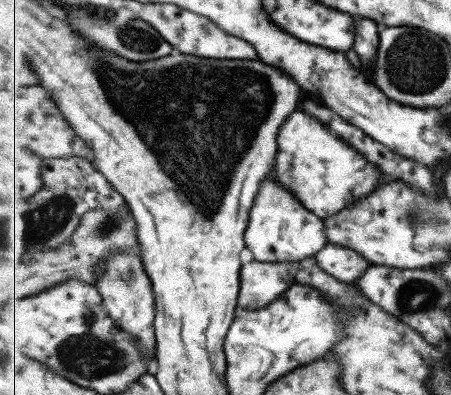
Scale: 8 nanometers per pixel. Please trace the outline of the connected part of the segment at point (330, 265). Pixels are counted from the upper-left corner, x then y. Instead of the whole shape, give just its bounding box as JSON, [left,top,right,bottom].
[316,244,372,284]

